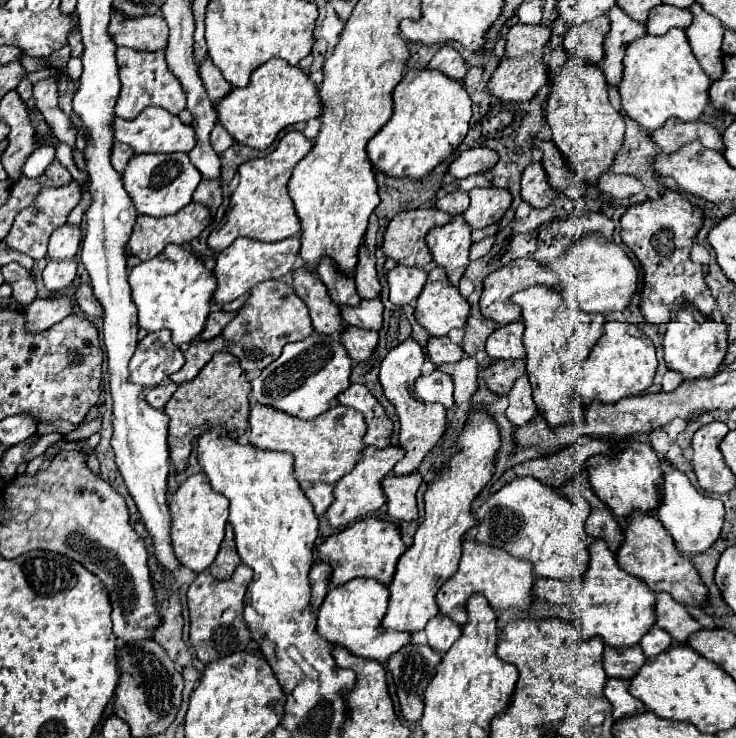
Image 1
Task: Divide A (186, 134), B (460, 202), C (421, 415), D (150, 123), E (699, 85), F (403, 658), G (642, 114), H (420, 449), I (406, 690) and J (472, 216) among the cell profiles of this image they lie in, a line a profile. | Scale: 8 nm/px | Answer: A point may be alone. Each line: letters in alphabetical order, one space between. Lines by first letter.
A D
B
C H
E G
F I
J

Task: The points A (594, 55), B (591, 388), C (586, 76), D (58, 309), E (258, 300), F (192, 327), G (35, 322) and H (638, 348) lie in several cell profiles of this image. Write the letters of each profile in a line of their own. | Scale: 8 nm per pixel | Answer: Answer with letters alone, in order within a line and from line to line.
A
B H
C
D G
E
F

